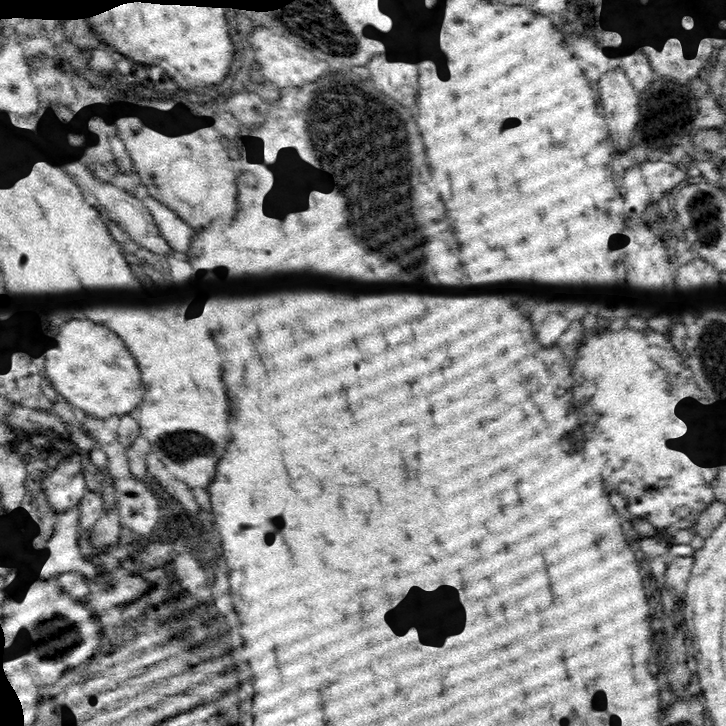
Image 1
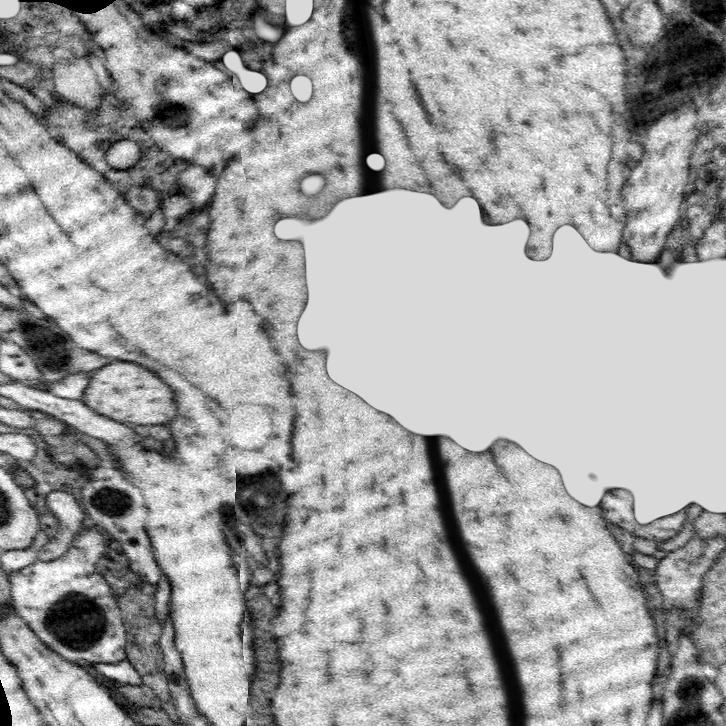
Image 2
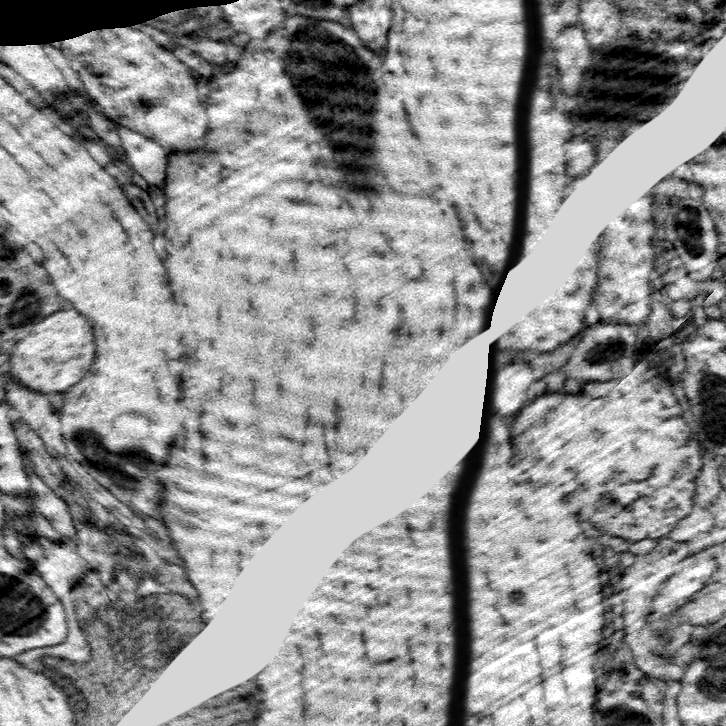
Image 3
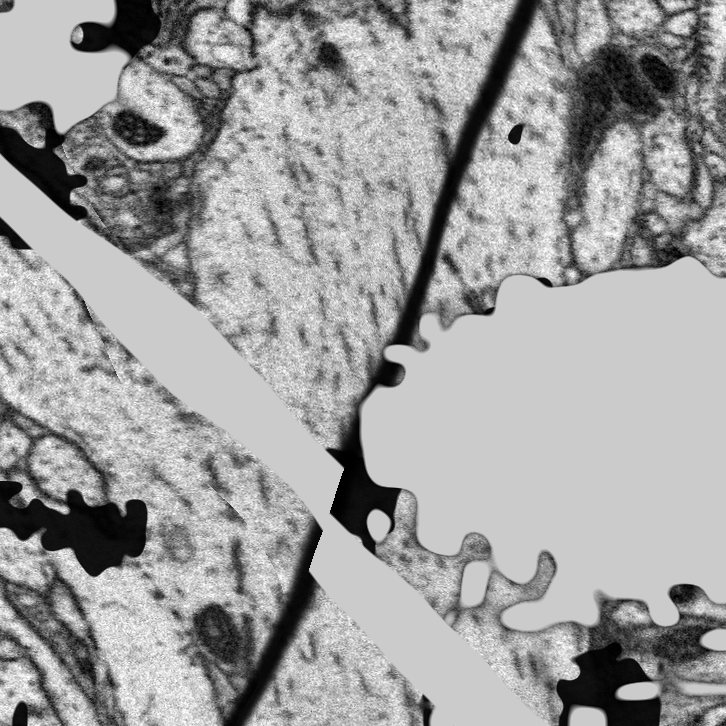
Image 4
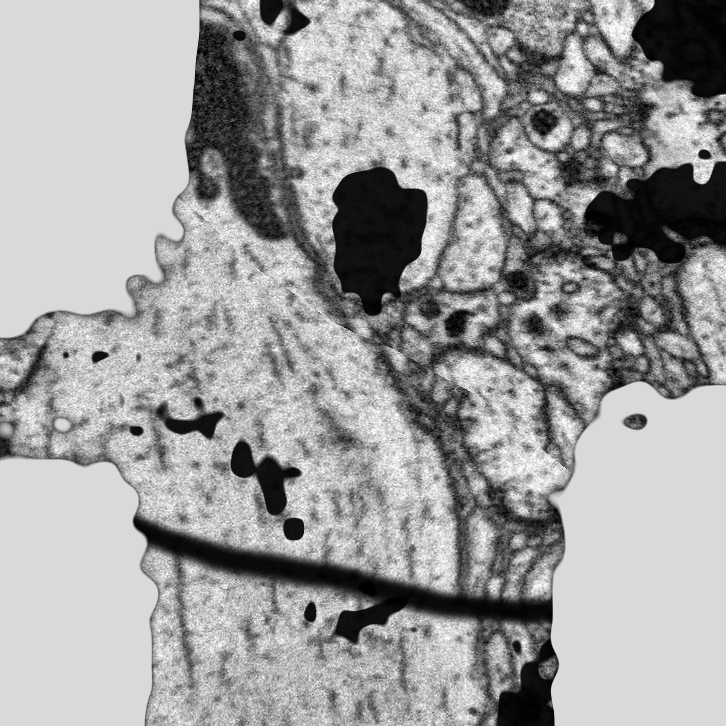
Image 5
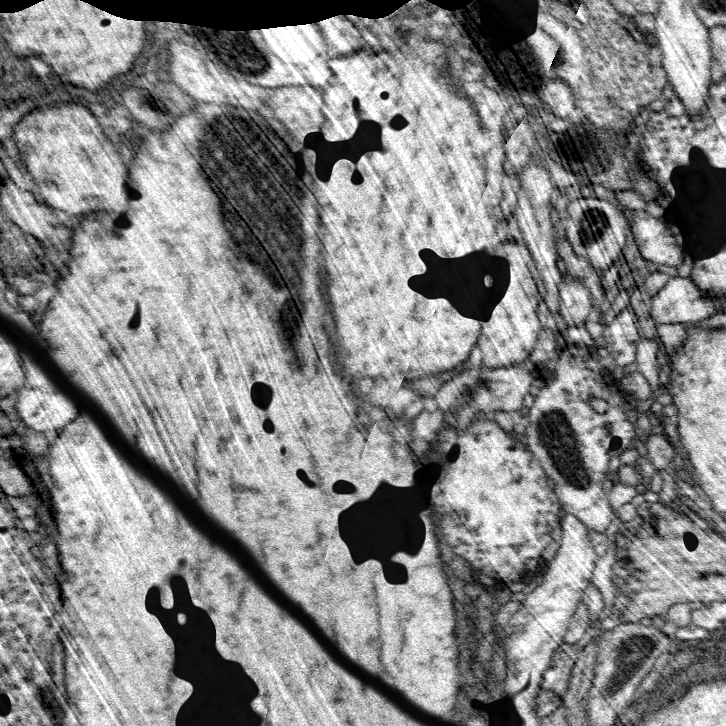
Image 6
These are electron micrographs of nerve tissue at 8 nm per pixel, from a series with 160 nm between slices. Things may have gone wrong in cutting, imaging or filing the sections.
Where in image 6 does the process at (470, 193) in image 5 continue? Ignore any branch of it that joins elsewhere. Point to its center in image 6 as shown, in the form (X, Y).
(510, 328)

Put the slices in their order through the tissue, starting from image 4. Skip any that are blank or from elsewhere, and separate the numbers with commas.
4, 2, 3, 1, 6, 5

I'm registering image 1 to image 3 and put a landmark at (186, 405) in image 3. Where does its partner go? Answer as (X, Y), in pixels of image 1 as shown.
(267, 412)

